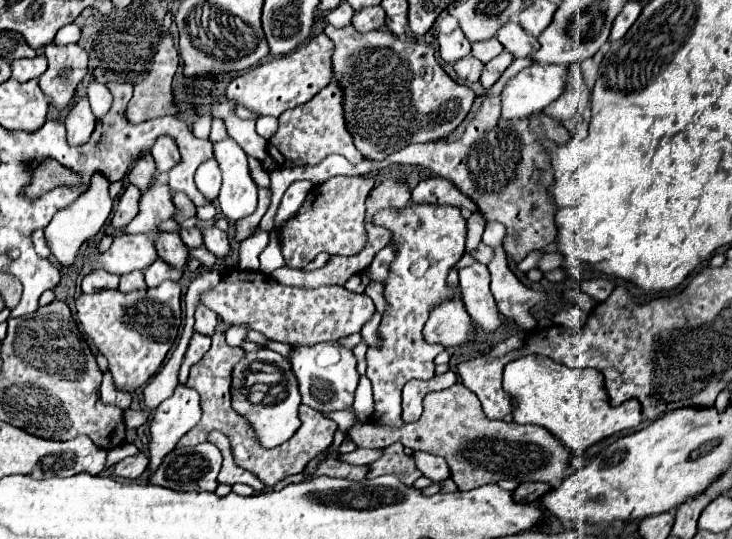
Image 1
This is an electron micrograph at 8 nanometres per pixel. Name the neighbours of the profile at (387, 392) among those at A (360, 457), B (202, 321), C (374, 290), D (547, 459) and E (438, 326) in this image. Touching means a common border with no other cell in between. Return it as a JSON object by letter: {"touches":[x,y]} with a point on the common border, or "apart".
{"A":"apart","B":"apart","C":{"touches":[385,298]},"D":{"touches":[388,425]},"E":{"touches":[427,320]}}

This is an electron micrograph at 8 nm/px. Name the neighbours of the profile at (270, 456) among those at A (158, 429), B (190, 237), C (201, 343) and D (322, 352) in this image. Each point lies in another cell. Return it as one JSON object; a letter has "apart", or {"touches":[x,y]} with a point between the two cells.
{"A":{"touches":[200,407]},"B":"apart","C":{"touches":[200,359]},"D":{"touches":[312,408]}}

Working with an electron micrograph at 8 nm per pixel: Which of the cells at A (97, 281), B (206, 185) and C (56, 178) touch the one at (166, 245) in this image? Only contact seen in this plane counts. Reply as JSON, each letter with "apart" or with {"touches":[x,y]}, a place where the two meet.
{"A":"apart","B":"apart","C":"apart"}

